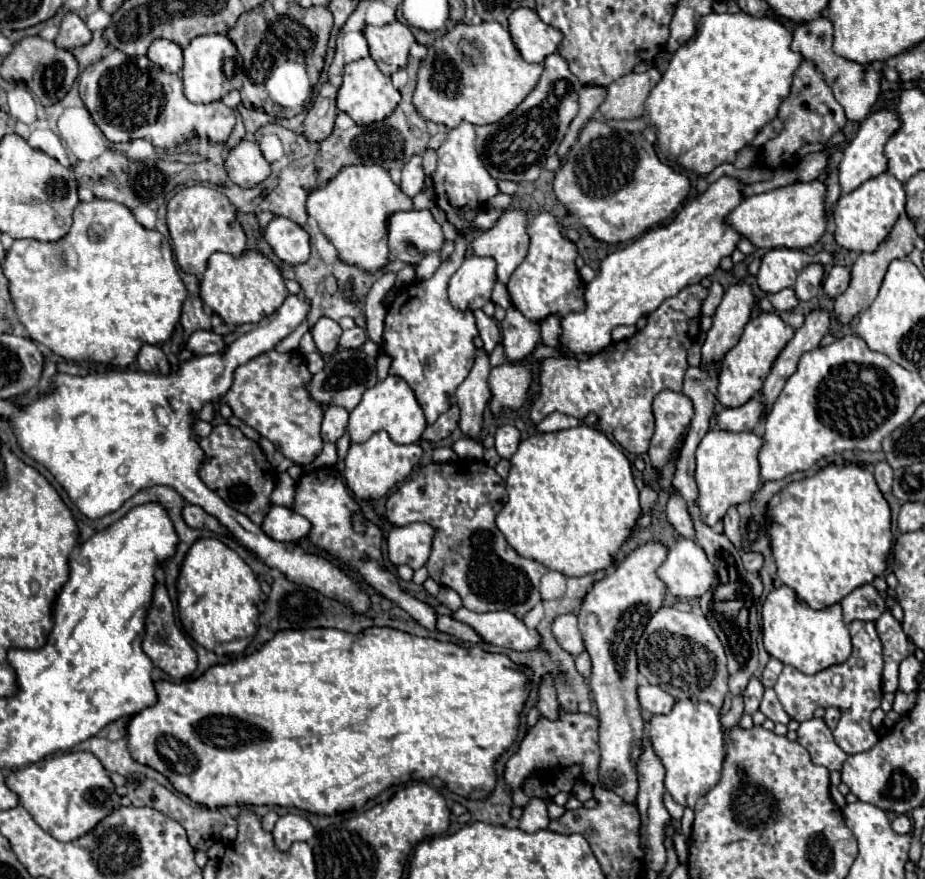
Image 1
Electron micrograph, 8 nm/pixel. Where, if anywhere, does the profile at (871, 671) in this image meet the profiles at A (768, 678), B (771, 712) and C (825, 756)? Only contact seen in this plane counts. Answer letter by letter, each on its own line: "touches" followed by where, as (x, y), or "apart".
A: touches (778, 676)
B: touches (781, 704)
C: touches (838, 744)

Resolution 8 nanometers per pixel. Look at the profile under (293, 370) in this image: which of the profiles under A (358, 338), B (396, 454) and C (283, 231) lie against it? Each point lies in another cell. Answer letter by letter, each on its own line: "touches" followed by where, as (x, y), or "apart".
A: apart
B: apart
C: apart

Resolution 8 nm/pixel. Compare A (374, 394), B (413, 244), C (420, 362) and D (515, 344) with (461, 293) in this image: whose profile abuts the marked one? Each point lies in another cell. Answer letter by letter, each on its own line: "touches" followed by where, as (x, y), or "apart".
A: apart
B: apart
C: touches (447, 291)
D: apart

